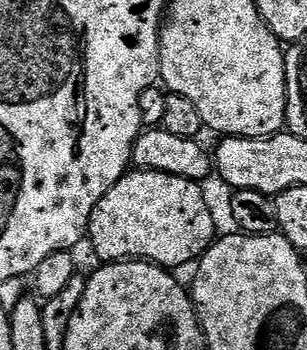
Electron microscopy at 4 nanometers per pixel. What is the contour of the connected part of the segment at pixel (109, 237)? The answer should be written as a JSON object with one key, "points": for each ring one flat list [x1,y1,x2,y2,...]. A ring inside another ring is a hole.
{"points":[[142,170,128,171,109,190,109,194,97,202,91,215,91,224,87,227,89,244,91,240,96,254,103,262,145,260,148,264,157,264,168,270,176,270,191,259,194,261,202,257,216,239,217,231,215,232,215,216,199,188,202,187,196,181,187,180,184,176]]}

